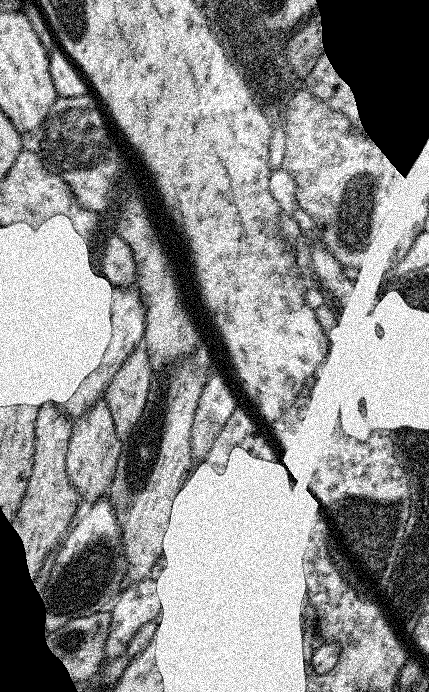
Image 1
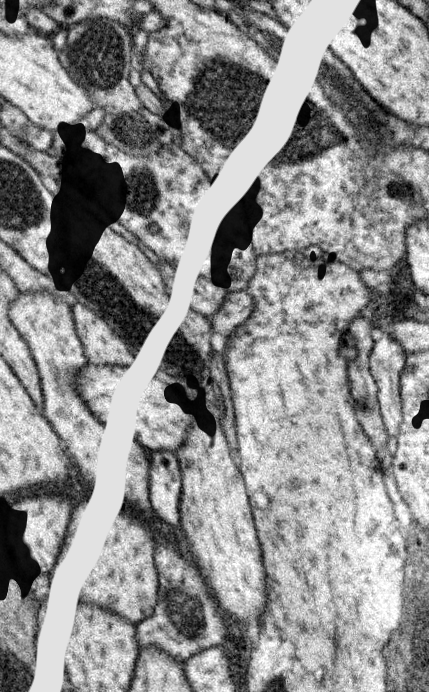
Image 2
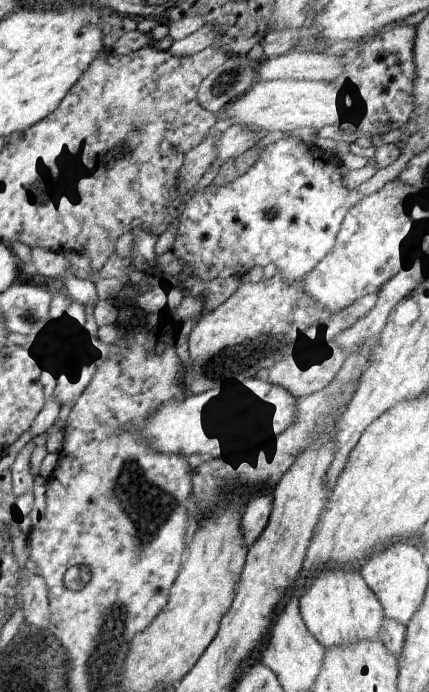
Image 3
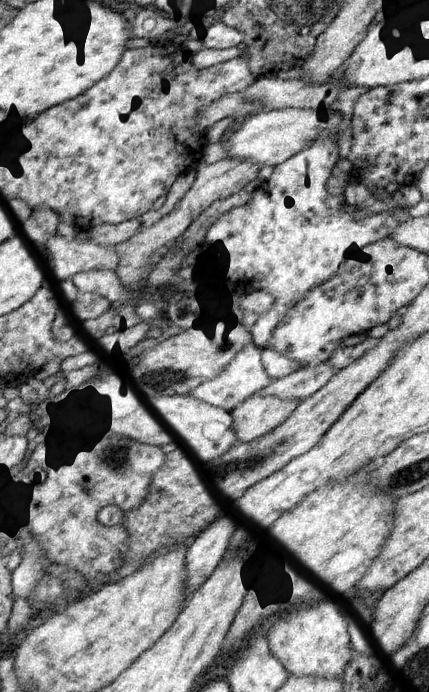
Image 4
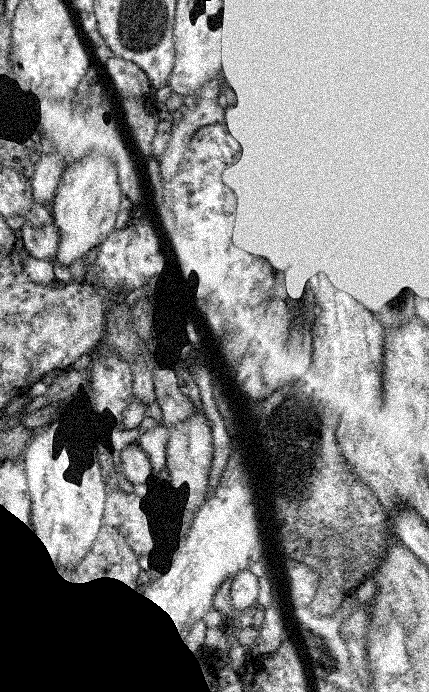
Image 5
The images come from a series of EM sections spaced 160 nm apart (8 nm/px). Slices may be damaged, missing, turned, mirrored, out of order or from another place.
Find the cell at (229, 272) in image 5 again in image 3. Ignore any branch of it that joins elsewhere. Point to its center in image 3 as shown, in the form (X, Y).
(371, 249)

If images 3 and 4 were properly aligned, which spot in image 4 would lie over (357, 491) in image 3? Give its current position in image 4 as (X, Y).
(310, 530)

